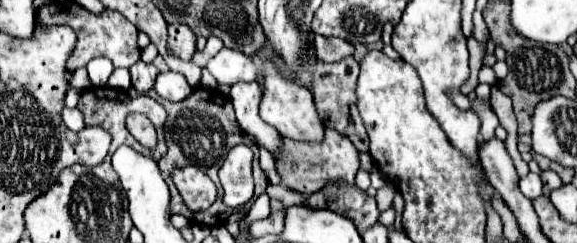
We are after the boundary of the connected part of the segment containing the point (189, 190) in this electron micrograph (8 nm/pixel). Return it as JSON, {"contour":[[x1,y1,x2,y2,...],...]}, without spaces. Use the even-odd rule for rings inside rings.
{"contour":[[195,166,175,168,173,170,173,184,181,192,189,210,205,210,217,198,217,188,211,178]]}

